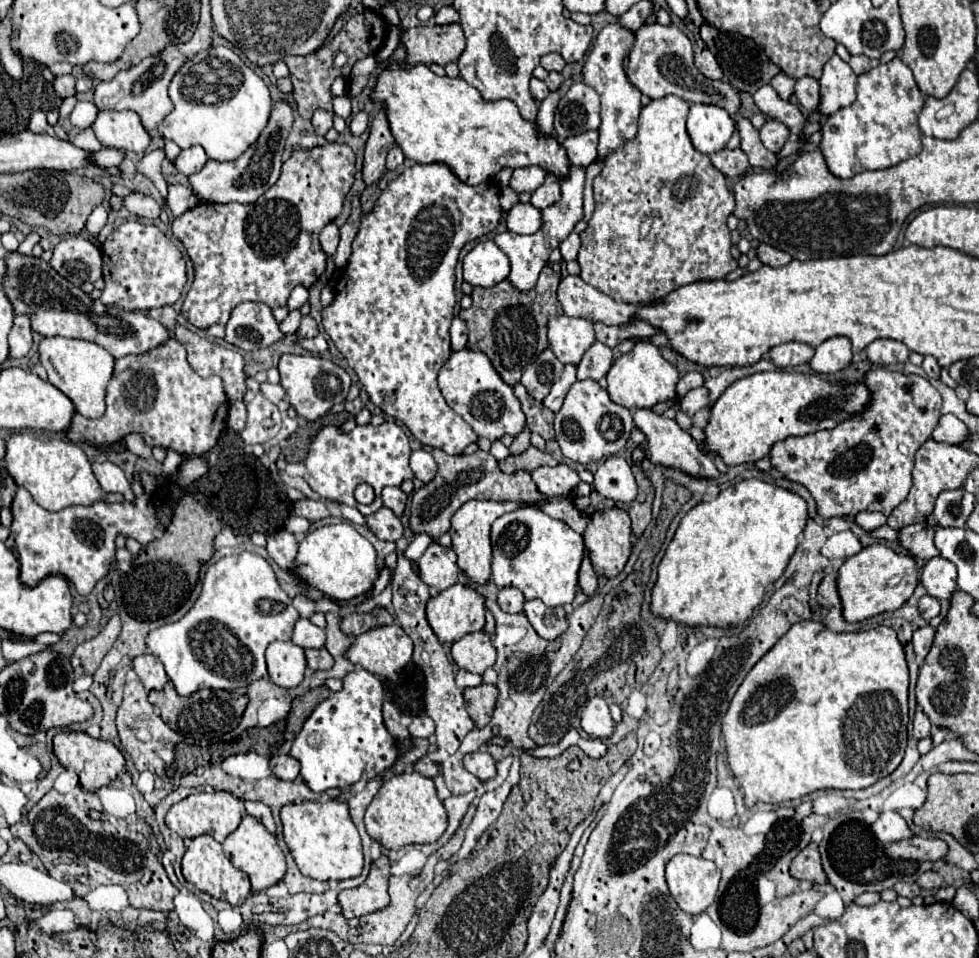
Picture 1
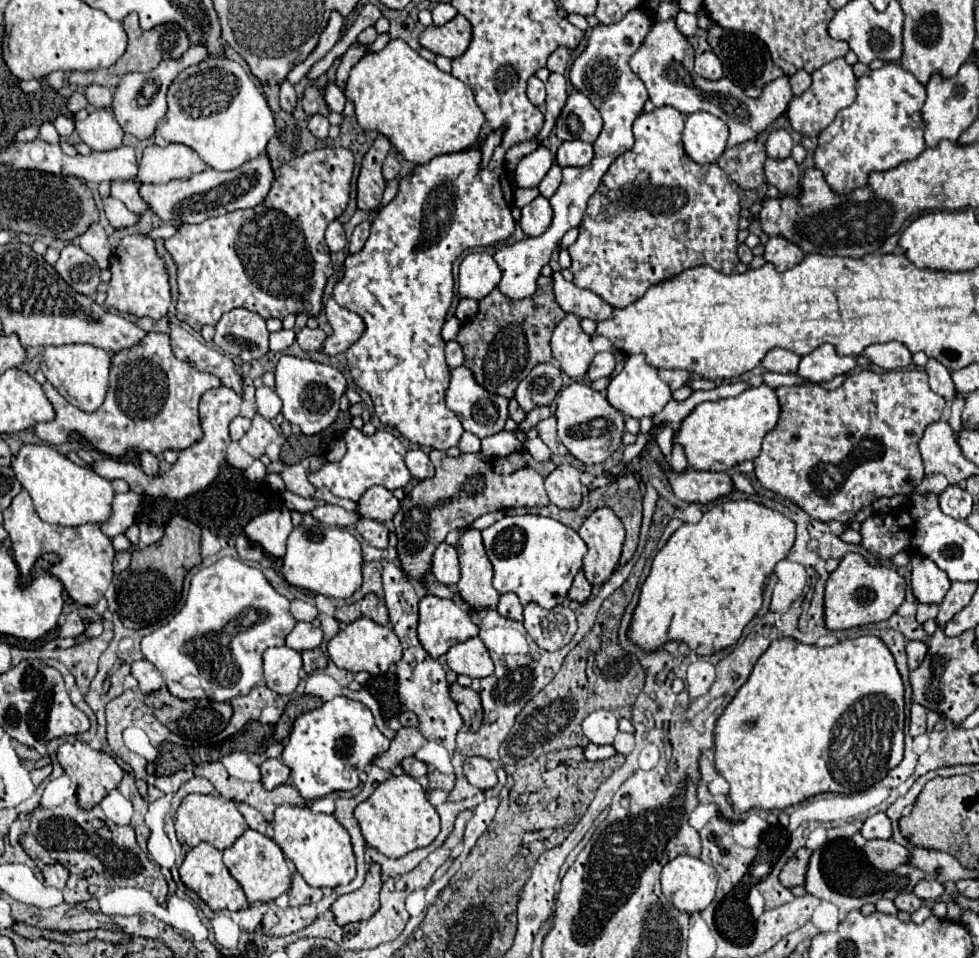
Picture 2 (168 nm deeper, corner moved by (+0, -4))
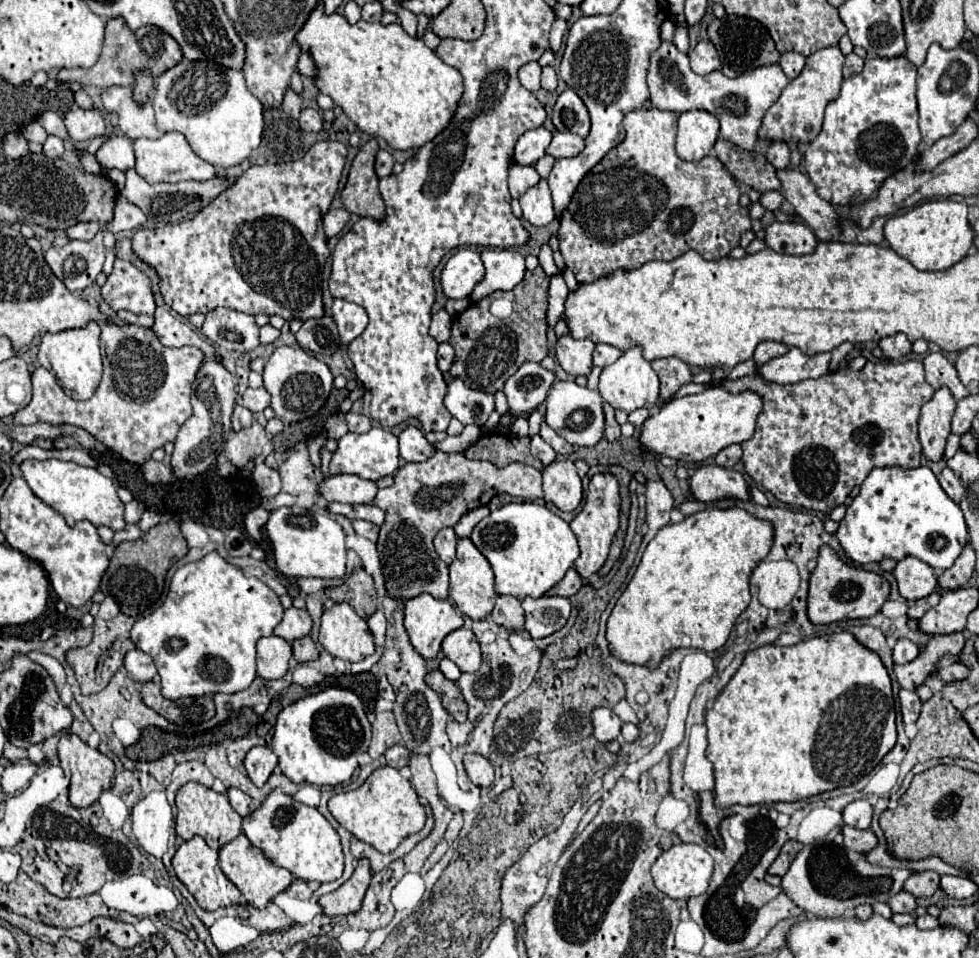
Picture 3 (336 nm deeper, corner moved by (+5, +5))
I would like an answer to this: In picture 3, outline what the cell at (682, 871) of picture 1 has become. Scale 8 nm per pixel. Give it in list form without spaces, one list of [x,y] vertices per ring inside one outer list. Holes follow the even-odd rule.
[[[693,843],[673,845],[665,853],[661,853],[651,867],[655,887],[671,899],[691,899],[691,897],[703,895],[709,887],[711,873],[713,873],[711,855],[701,845],[693,845]]]

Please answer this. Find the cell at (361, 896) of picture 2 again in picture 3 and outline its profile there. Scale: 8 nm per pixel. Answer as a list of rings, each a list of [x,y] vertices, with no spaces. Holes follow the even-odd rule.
[[[359,859],[355,873],[349,881],[345,881],[339,889],[323,895],[319,905],[325,915],[349,915],[361,909],[361,901],[371,883],[371,867],[367,859]]]

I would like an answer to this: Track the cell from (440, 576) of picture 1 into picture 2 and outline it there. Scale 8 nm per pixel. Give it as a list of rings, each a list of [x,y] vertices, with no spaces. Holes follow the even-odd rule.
[[[442,542],[432,558],[432,574],[440,584],[456,584],[460,578],[460,566],[458,566],[458,552],[454,546]]]

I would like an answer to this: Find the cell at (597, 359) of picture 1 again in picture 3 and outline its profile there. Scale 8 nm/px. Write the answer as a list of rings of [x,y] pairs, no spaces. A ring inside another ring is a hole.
[[[601,343],[601,345],[597,345],[597,347],[595,347],[595,351],[593,351],[593,365],[607,367],[607,365],[615,363],[619,355],[621,355],[621,351],[619,351],[617,347]]]

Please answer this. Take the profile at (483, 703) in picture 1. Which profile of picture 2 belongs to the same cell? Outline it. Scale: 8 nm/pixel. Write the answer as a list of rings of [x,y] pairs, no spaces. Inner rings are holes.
[[[450,684],[450,696],[452,700],[456,702],[458,706],[458,712],[464,720],[464,724],[470,728],[470,730],[478,730],[480,728],[480,722],[482,722],[482,710],[480,710],[480,696],[470,690],[470,688],[464,688],[460,684]]]

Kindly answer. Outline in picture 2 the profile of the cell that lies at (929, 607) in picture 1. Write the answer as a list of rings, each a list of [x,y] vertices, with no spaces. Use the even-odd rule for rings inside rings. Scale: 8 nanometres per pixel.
[[[918,604],[918,614],[916,614],[916,620],[920,624],[924,624],[926,620],[934,620],[938,614],[938,604]]]

